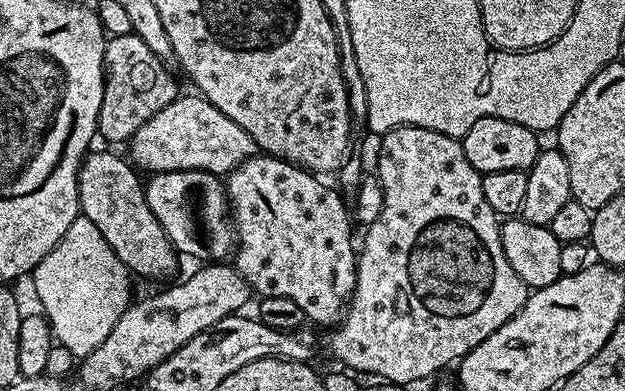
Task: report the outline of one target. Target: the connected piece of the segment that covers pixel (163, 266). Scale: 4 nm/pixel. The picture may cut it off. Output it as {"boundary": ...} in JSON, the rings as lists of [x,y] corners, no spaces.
{"boundary":[[[104,150],[85,157],[78,176],[80,213],[102,232],[102,240],[114,248],[114,256],[118,256],[137,279],[168,278],[176,270],[178,252],[170,244],[154,212],[150,212],[150,204],[146,204],[141,175],[125,159],[124,162],[118,155],[107,154]]]}

